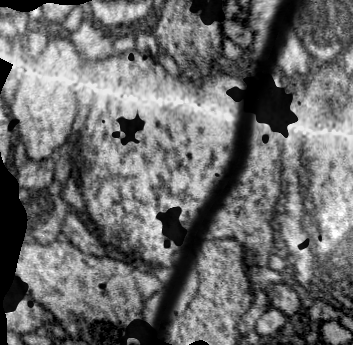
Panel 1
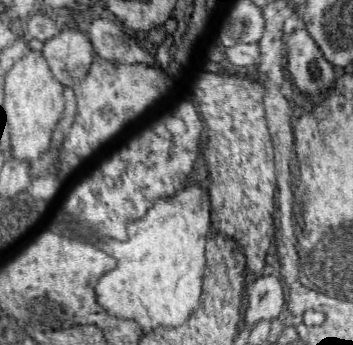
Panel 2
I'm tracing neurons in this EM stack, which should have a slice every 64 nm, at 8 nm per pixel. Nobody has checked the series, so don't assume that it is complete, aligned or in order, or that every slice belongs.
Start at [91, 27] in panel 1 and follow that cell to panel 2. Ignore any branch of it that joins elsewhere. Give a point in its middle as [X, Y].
[110, 42]

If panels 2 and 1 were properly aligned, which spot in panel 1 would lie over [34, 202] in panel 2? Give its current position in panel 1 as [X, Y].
[52, 200]

